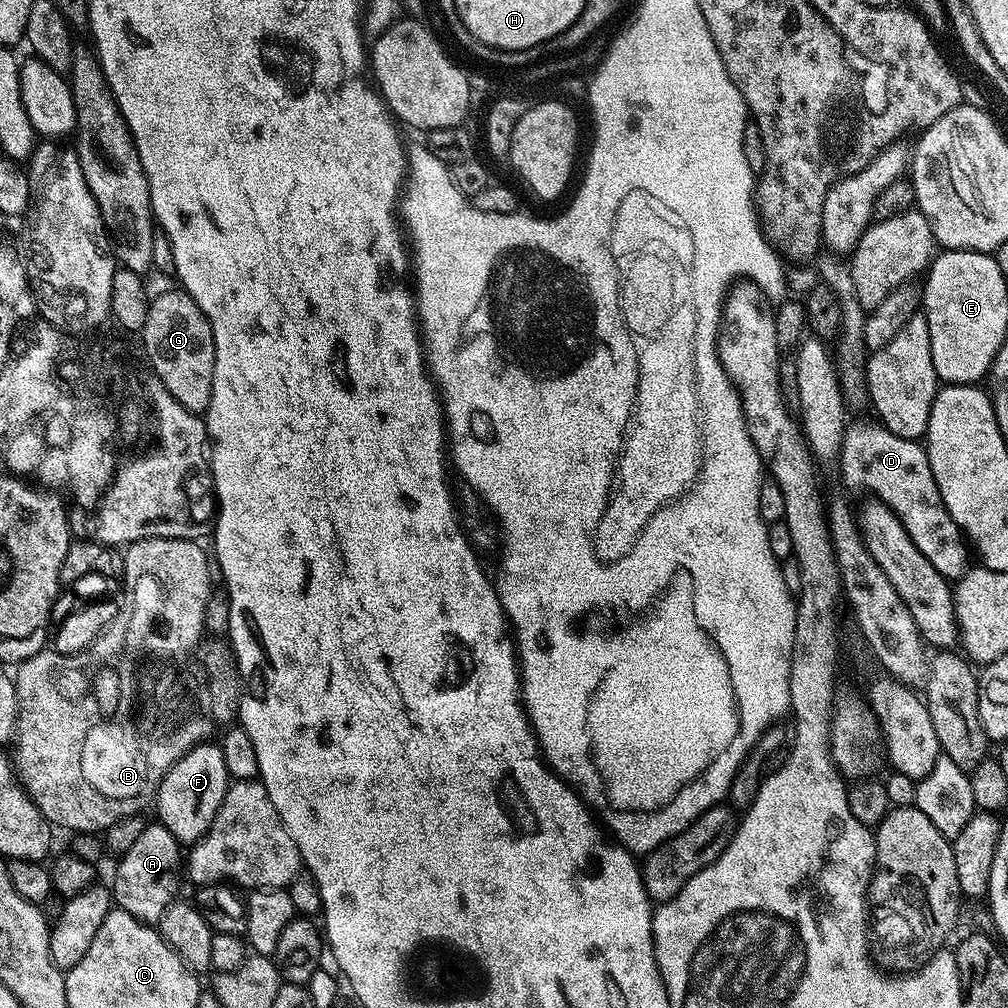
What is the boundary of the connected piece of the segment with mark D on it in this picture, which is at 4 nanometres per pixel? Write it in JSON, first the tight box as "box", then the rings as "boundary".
{"box":[839,422,969,582],"boundary":[[[852,422],[844,432],[839,462],[845,486],[857,488],[860,492],[873,492],[872,496],[877,501],[889,507],[901,520],[914,546],[930,560],[930,566],[934,566],[938,574],[955,582],[968,571],[969,545],[962,529],[956,525],[954,518],[950,518],[950,510],[946,510],[942,494],[938,494],[938,482],[934,482],[934,470],[930,470],[928,449],[920,440],[898,438],[898,434],[879,422]]]}

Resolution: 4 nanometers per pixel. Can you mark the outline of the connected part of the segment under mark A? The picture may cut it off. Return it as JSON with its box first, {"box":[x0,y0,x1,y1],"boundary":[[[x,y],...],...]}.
{"box":[110,822,182,925],"boundary":[[[159,822],[145,823],[142,835],[134,841],[134,846],[126,850],[120,857],[120,865],[116,868],[116,877],[110,883],[110,891],[115,907],[126,910],[143,924],[159,925],[162,914],[166,914],[168,905],[177,899],[182,880],[181,841],[166,830]]]}

